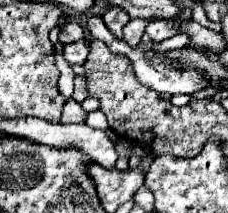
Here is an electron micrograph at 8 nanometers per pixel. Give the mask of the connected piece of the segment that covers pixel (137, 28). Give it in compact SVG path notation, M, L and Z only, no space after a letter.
M130 19L126 23L126 27L122 29L124 31L124 41L130 45L130 47L138 47L142 35L144 35L144 29L152 21L149 19Z

